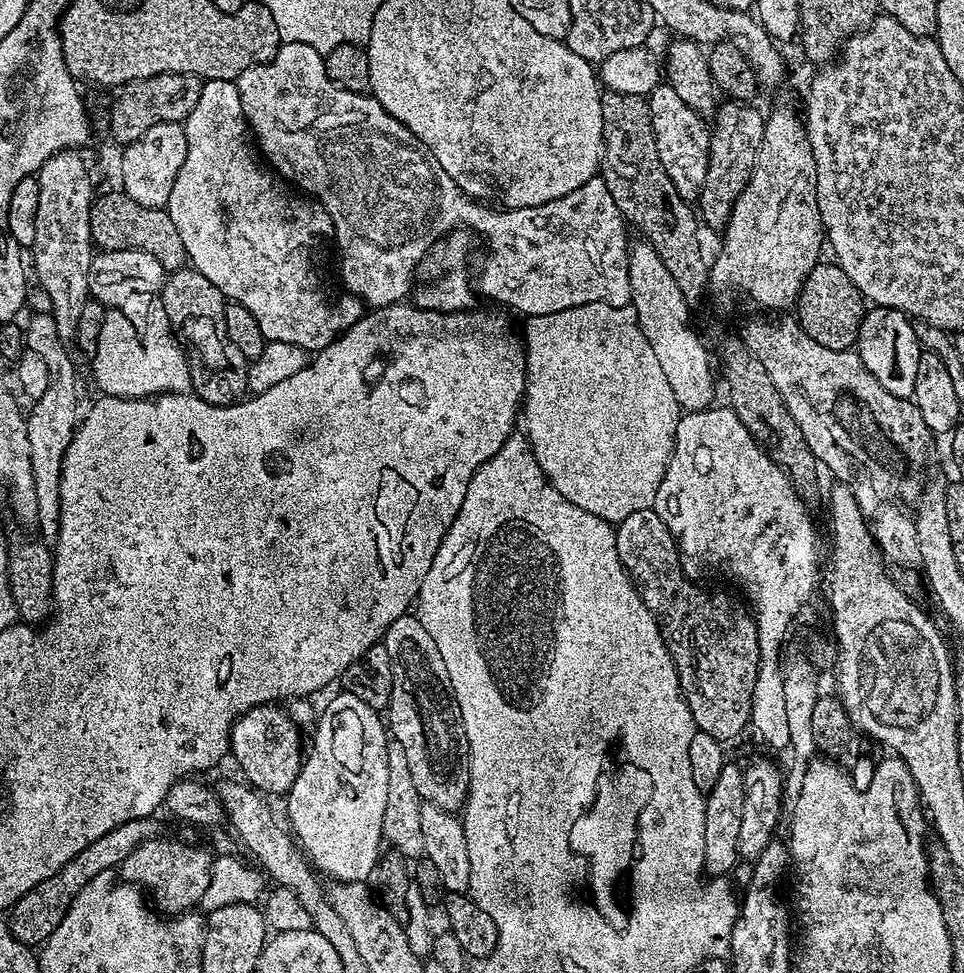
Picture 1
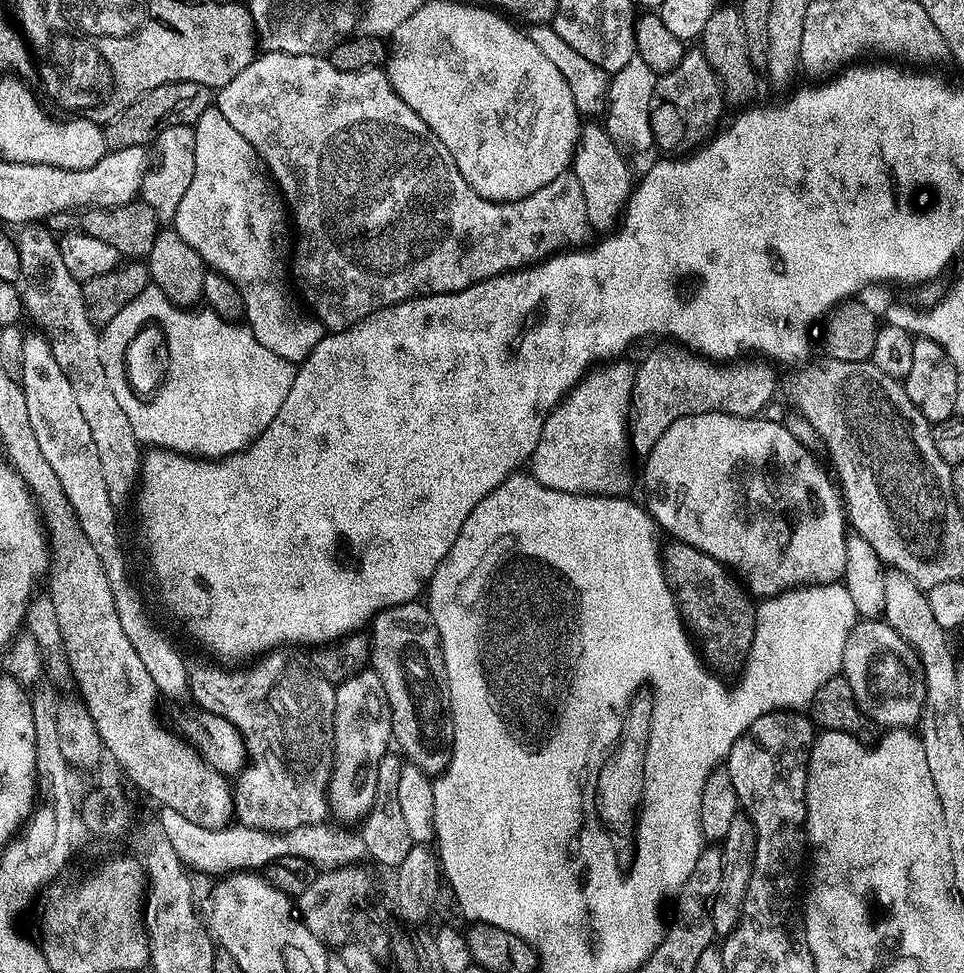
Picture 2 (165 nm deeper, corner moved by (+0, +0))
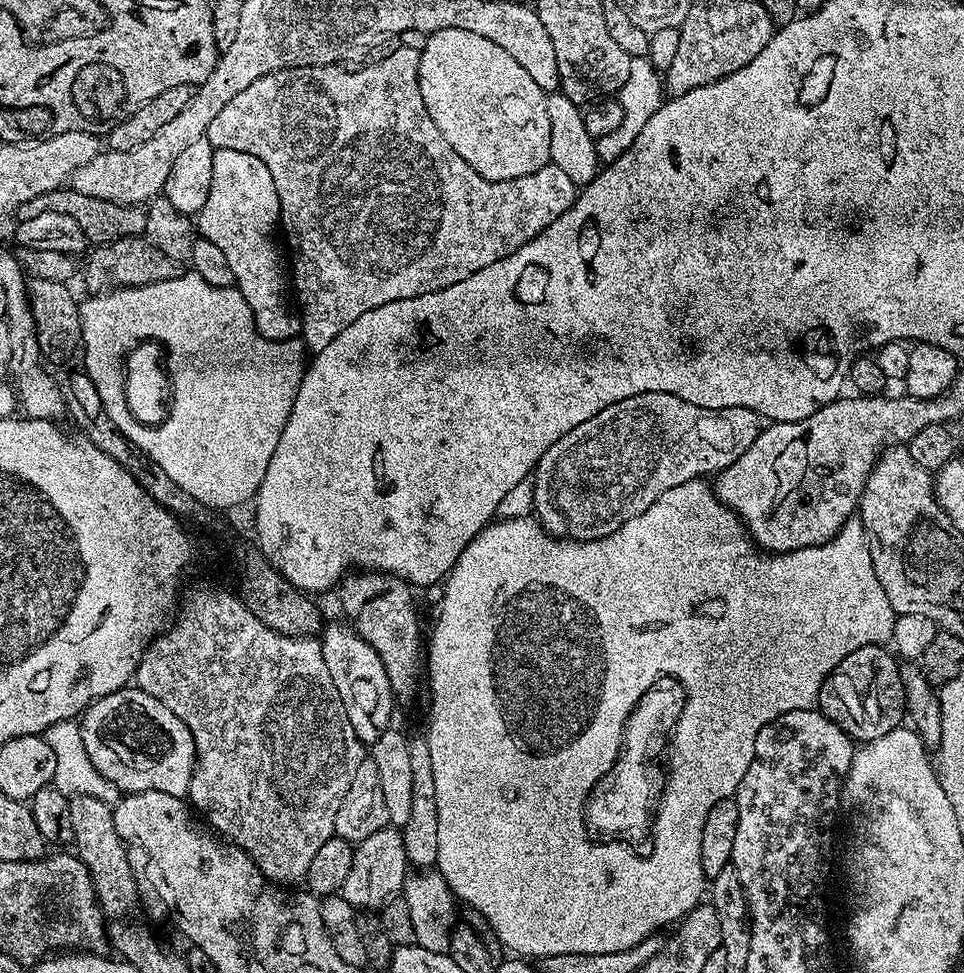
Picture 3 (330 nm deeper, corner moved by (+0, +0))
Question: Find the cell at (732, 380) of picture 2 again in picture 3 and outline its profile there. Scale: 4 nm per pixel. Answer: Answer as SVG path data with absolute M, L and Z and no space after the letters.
M634 394L598 410L594 418L586 418L582 426L574 426L574 430L562 434L562 438L542 454L530 477L532 507L545 532L569 540L597 540L654 506L666 490L721 472L750 450L750 442L754 442L761 431L762 418L754 410L706 410L682 402L682 398L674 394Z

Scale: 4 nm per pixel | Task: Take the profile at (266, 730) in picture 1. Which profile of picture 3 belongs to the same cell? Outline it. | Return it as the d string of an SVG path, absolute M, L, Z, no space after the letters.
M125 686L119 688L117 692L112 692L108 696L101 696L93 699L92 703L84 709L82 719L79 721L82 734L82 741L85 742L86 752L90 756L93 765L110 782L114 782L124 794L134 792L161 792L162 794L170 794L171 796L187 797L188 787L192 782L192 771L196 769L196 743L190 734L189 728L176 714L174 710L170 710L167 706L162 706L162 702L158 702L158 698L150 698L150 694L146 694L141 688L135 686Z

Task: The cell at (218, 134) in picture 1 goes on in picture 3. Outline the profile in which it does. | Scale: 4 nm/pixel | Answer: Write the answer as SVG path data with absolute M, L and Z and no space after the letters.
M216 149L210 198L198 213L199 235L225 252L234 269L234 286L246 298L258 331L271 340L294 340L300 336L300 318L289 299L290 272L278 239L279 222L278 190L274 190L274 178L270 178L266 162L242 150Z

